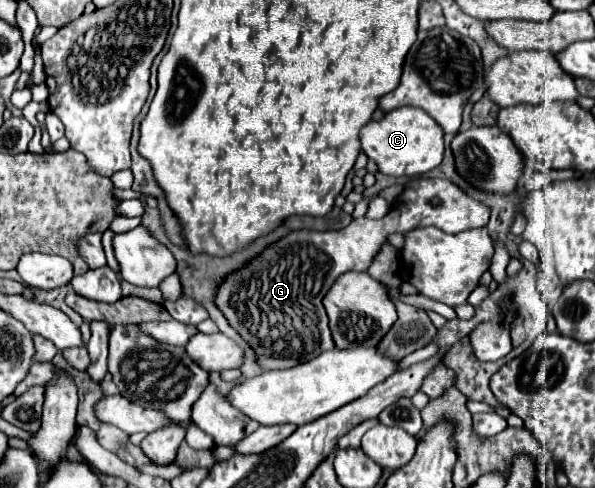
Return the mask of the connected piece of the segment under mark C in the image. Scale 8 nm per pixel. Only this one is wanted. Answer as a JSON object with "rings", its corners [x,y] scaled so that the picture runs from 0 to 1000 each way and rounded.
{"rings":[[[676,217],[662,230],[649,234],[639,250],[618,250],[605,270],[608,307],[618,324],[625,324],[635,340],[635,348],[649,361],[686,361],[703,365],[733,340],[739,340],[746,324],[746,287],[743,287],[743,262],[729,250],[729,242],[719,238],[719,230],[696,221],[696,217]]]}

